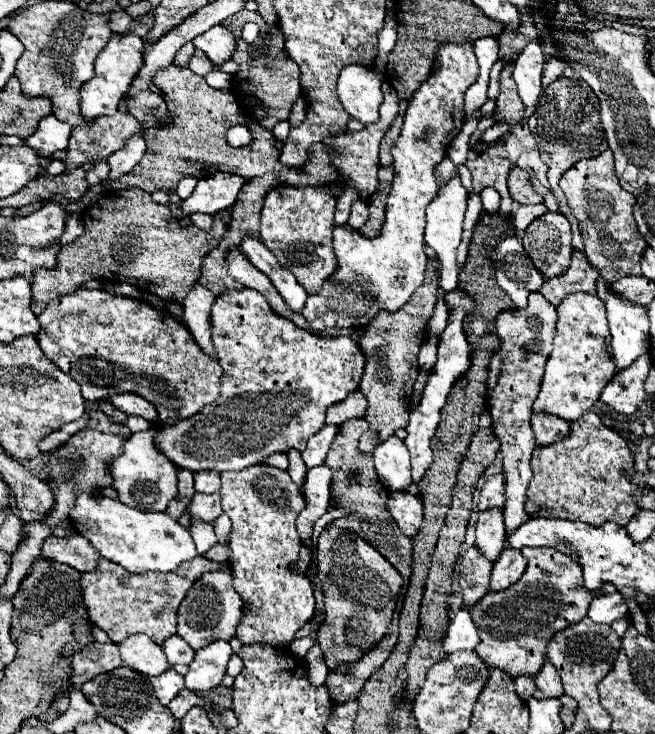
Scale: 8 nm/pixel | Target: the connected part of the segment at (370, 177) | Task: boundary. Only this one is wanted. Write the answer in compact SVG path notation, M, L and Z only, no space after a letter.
M388 82L382 84L382 92L384 92L384 104L380 106L380 122L378 126L366 126L364 130L356 132L356 134L350 134L350 132L344 132L340 138L330 138L326 144L330 148L336 148L334 156L332 156L332 164L336 166L336 170L344 176L346 182L340 182L340 186L356 186L362 194L362 198L368 198L374 190L376 190L376 184L378 184L378 146L380 146L380 140L388 128L388 124L392 124L392 120L396 118L398 114L398 96L396 92L392 90L392 86L388 86Z

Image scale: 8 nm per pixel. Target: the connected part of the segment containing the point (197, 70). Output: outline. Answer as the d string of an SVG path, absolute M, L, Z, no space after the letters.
M192 58L188 66L190 66L190 70L192 70L194 74L198 74L198 76L204 76L204 74L208 74L208 72L214 68L208 60L202 60L202 58Z

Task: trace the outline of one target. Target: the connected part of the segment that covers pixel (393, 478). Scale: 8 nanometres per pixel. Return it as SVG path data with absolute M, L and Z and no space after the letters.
M378 446L374 452L374 466L380 480L390 490L406 490L412 484L406 446Z

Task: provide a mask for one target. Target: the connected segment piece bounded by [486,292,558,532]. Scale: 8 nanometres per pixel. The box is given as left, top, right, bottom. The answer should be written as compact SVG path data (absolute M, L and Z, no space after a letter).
M532 292L528 296L526 308L504 310L496 316L496 336L500 340L498 348L490 356L488 362L488 378L486 378L486 406L492 416L492 428L498 436L502 448L502 474L506 488L506 506L504 506L504 524L506 532L518 530L524 522L530 520L526 512L526 490L532 478L530 458L536 448L530 416L532 402L540 390L540 382L544 376L544 364L552 352L552 340L556 332L556 308L540 294Z

